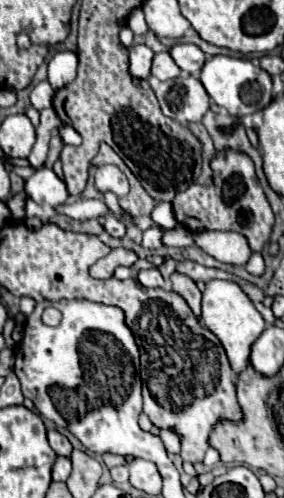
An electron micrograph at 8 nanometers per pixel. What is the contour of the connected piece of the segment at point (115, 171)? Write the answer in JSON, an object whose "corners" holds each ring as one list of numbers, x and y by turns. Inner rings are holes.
{"corners":[[100,165,94,175,94,185,100,193,112,191,118,197,128,193,128,179,116,165]]}

